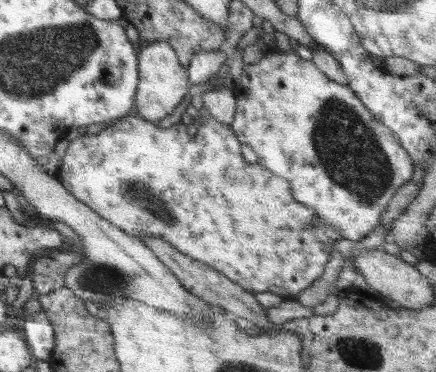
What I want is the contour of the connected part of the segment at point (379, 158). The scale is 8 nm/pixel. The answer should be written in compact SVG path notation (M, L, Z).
M296 51L292 52L265 52L264 56L256 63L248 64L243 67L241 76L238 80L231 82L236 96L236 107L233 120L231 121L231 128L235 133L236 139L240 143L250 145L256 153L257 163L262 167L271 171L274 175L283 177L291 185L293 191L293 198L302 205L309 207L315 211L317 219L314 221L317 227L320 224L329 225L334 229L339 229L342 232L341 237L350 239L350 241L360 241L366 235L370 235L379 225L382 214L385 212L389 201L396 193L396 190L410 181L414 163L409 155L404 151L400 145L398 138L386 127L380 123L368 111L368 108L360 101L360 98L352 92L348 86L342 86L336 83L335 80L330 79L312 60L304 60L298 56Z

